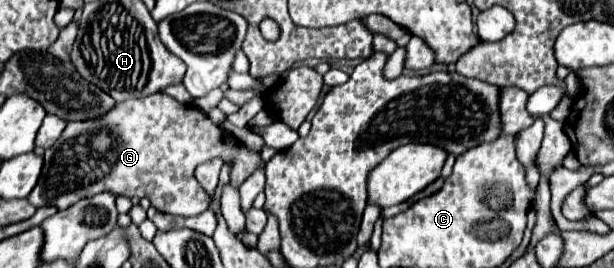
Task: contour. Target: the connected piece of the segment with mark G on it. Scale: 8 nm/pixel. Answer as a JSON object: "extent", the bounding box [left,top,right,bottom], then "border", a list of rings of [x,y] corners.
{"extent":[27,94,263,216],"border":[[[167,94],[125,100],[101,120],[67,122],[59,142],[45,150],[41,178],[27,200],[35,208],[53,204],[65,210],[79,200],[111,192],[129,198],[147,196],[165,214],[195,216],[209,208],[209,196],[193,178],[193,170],[213,158],[235,160],[231,182],[237,186],[263,166],[259,154],[249,152],[245,144],[225,134],[193,104],[181,104]]]}

